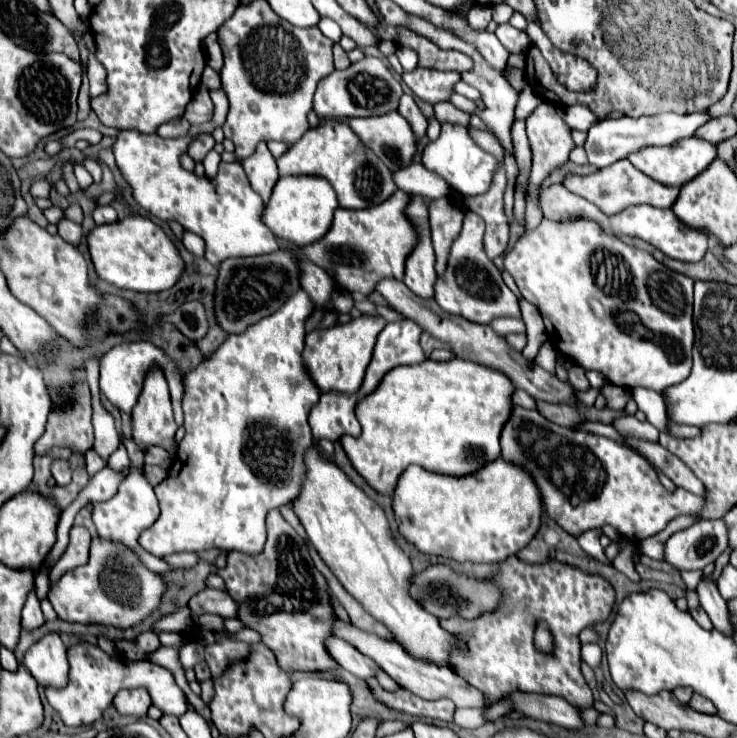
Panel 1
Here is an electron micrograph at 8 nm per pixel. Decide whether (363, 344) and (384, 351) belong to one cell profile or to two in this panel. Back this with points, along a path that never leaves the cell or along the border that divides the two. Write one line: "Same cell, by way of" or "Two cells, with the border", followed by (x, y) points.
Two cells, with the border (358, 394), (364, 382), (366, 369), (371, 363), (378, 335), (387, 323)

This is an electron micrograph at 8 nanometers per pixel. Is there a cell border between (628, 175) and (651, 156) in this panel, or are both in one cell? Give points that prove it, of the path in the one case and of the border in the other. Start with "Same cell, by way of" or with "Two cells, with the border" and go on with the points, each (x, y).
Two cells, with the border (627, 158), (634, 167), (637, 167), (642, 173), (648, 175), (649, 178), (654, 179), (654, 181), (660, 182), (665, 186), (680, 188)

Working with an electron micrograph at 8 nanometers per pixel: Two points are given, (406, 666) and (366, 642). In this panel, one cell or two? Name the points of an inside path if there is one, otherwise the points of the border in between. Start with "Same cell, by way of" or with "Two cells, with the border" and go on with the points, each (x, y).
Same cell, by way of (386, 653)

